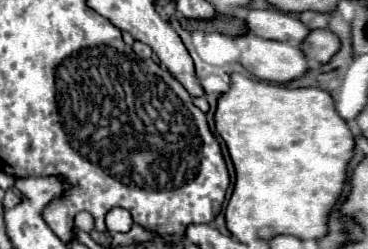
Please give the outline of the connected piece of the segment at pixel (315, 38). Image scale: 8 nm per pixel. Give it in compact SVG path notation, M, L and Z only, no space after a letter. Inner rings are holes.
M327 29L309 31L307 39L303 39L301 43L301 51L311 65L327 63L337 49L339 49L339 39Z

